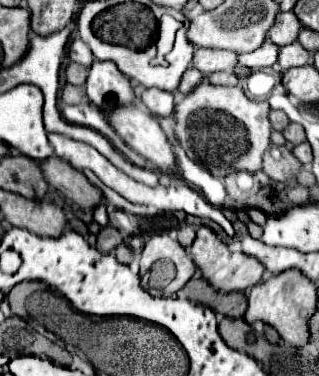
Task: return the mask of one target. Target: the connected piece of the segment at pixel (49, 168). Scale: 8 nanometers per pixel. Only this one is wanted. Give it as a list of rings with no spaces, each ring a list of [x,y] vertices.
[[[50,157],[40,163],[46,181],[56,187],[56,191],[64,193],[68,201],[72,201],[82,211],[92,211],[100,205],[102,193],[98,187],[94,187],[84,173],[76,171],[72,165],[58,157]]]

